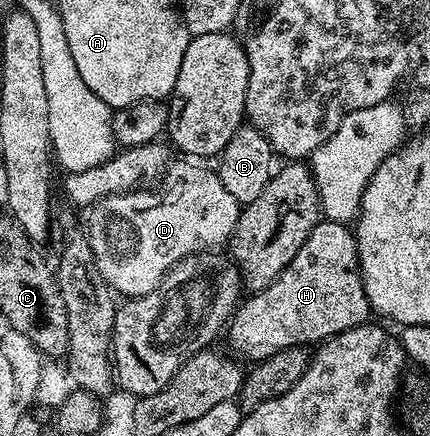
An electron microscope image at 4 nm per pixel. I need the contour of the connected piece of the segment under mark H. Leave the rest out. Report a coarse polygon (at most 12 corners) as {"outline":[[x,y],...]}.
{"outline":[[322,220],[226,327],[252,364],[365,325],[355,233]]}

